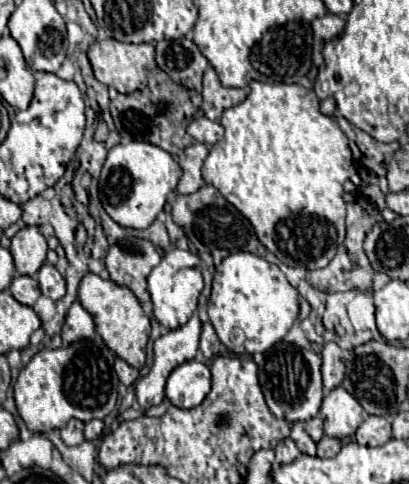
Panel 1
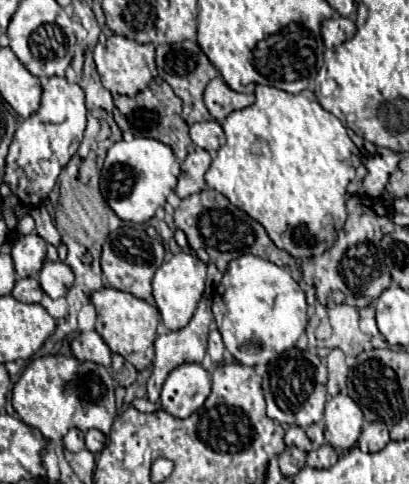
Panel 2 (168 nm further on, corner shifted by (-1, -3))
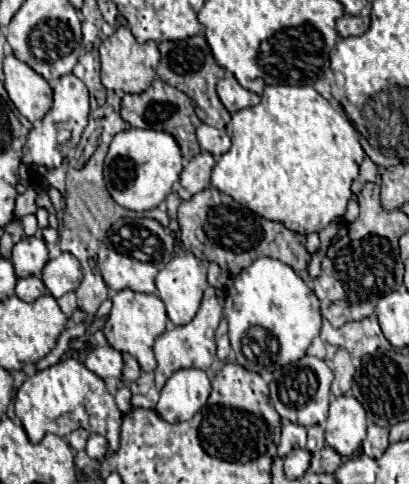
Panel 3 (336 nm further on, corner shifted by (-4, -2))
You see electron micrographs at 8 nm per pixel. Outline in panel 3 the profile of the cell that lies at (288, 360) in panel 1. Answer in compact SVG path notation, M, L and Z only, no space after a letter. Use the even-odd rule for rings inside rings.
M304 355L302 359L288 363L284 367L274 369L274 379L270 381L270 401L276 409L276 413L282 419L290 419L292 423L300 425L322 425L328 415L328 401L330 401L330 383L334 375L332 369L324 359Z

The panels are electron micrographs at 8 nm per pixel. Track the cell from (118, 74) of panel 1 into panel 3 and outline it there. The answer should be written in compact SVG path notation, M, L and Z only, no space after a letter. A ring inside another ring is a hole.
M118 27L112 37L102 41L100 45L100 61L102 61L102 85L112 91L124 93L140 93L146 91L156 78L156 69L160 61L158 43L138 43L134 35L126 27Z

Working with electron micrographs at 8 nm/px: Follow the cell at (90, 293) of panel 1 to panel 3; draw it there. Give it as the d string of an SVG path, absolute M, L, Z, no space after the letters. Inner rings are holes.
M122 289L112 295L112 309L108 315L108 321L104 325L104 335L108 343L116 351L130 353L142 367L142 371L154 371L156 359L154 359L154 339L166 331L166 309L160 297L146 295L146 293L134 293L132 289Z

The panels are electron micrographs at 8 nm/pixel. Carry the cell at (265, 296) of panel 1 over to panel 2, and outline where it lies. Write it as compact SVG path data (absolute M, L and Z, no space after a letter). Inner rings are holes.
M247 254L229 264L215 292L213 314L225 348L245 366L267 364L293 348L307 328L307 300L291 274L269 260Z

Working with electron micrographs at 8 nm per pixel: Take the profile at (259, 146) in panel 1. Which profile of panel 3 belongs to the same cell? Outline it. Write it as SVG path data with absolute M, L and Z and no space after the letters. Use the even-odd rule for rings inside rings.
M266 85L262 101L256 107L236 111L226 131L232 139L232 147L218 157L212 169L212 185L230 195L236 203L300 235L320 233L328 223L346 213L346 205L352 197L350 185L358 177L358 165L366 153L360 147L354 125L334 111L314 87Z

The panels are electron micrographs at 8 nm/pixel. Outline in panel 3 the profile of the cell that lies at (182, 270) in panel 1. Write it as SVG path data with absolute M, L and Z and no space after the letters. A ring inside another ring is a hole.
M184 253L184 255L172 257L170 263L158 273L158 277L156 277L158 297L164 301L166 313L174 325L186 325L194 319L194 315L200 307L200 301L202 301L202 293L208 287L208 281L206 281L208 265L210 265L208 261L198 259L192 253Z

